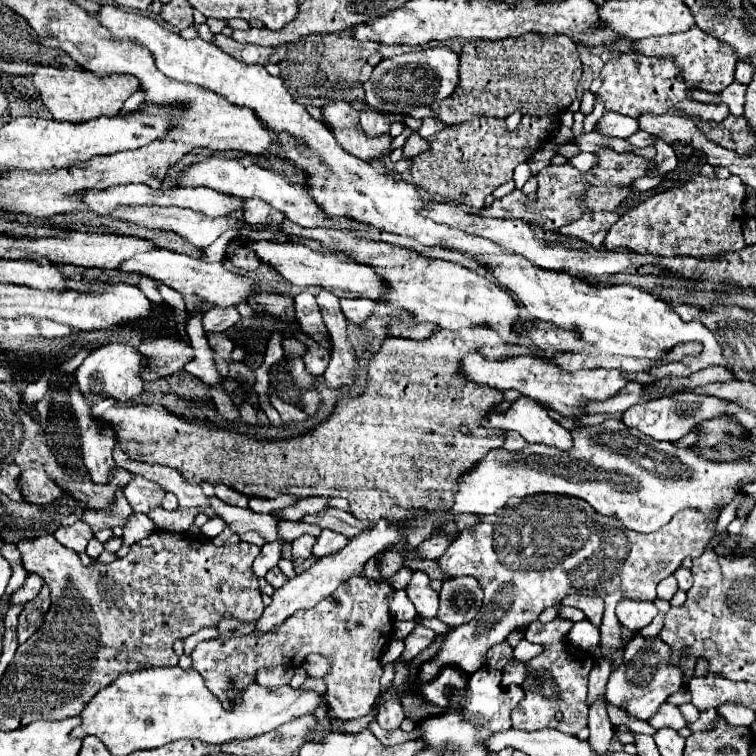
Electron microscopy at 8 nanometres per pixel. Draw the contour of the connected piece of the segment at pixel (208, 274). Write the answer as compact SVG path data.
M153 249L153 251L147 251L145 255L133 255L133 259L125 259L125 263L121 263L121 267L117 267L117 269L123 273L137 273L137 275L151 277L151 279L179 291L183 297L195 295L195 297L199 297L211 305L219 305L219 307L231 307L231 305L245 303L249 293L255 291L251 277L241 277L237 273L231 273L221 263L205 263L201 259L193 259L193 257L179 255L173 251L165 251L165 249Z

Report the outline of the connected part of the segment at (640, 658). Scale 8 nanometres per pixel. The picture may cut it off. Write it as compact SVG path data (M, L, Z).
M637 635L635 639L631 639L625 645L625 663L613 671L613 675L609 677L607 683L607 693L605 699L607 703L623 709L629 717L647 721L651 719L651 715L657 713L659 705L665 703L665 699L681 689L681 669L673 667L669 663L671 651L669 647L657 637L657 639L643 639L641 635Z

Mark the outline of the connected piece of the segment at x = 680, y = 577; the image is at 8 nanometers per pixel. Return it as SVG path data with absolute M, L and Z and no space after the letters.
M677 569L675 573L673 573L675 577L677 577L678 588L683 591L689 591L689 587L693 585L693 579L691 579L691 571L689 569Z

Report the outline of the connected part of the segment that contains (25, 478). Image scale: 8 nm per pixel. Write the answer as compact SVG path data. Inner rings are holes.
M27 469L21 473L21 493L23 499L33 505L53 505L63 499L61 487L41 469Z

